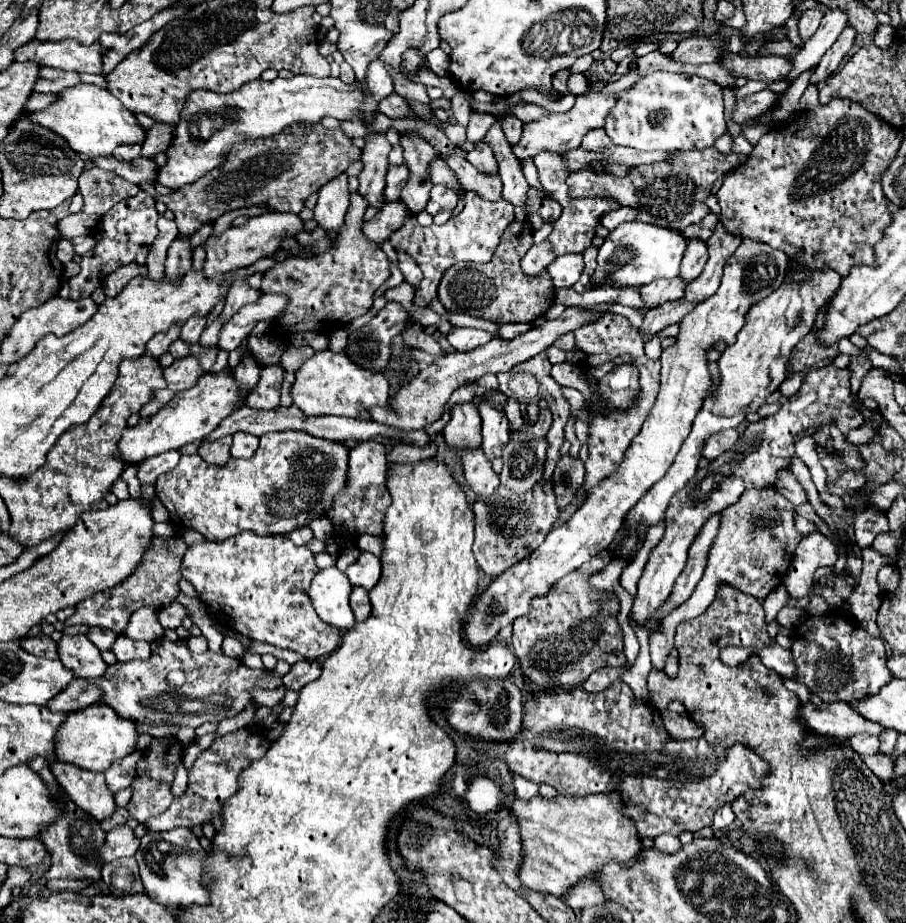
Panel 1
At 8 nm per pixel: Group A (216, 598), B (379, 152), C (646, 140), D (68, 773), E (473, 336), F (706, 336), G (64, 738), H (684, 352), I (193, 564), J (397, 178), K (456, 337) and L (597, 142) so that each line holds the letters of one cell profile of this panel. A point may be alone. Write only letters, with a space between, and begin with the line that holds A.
A I
B
C
D
E K
F H
G
J
L

